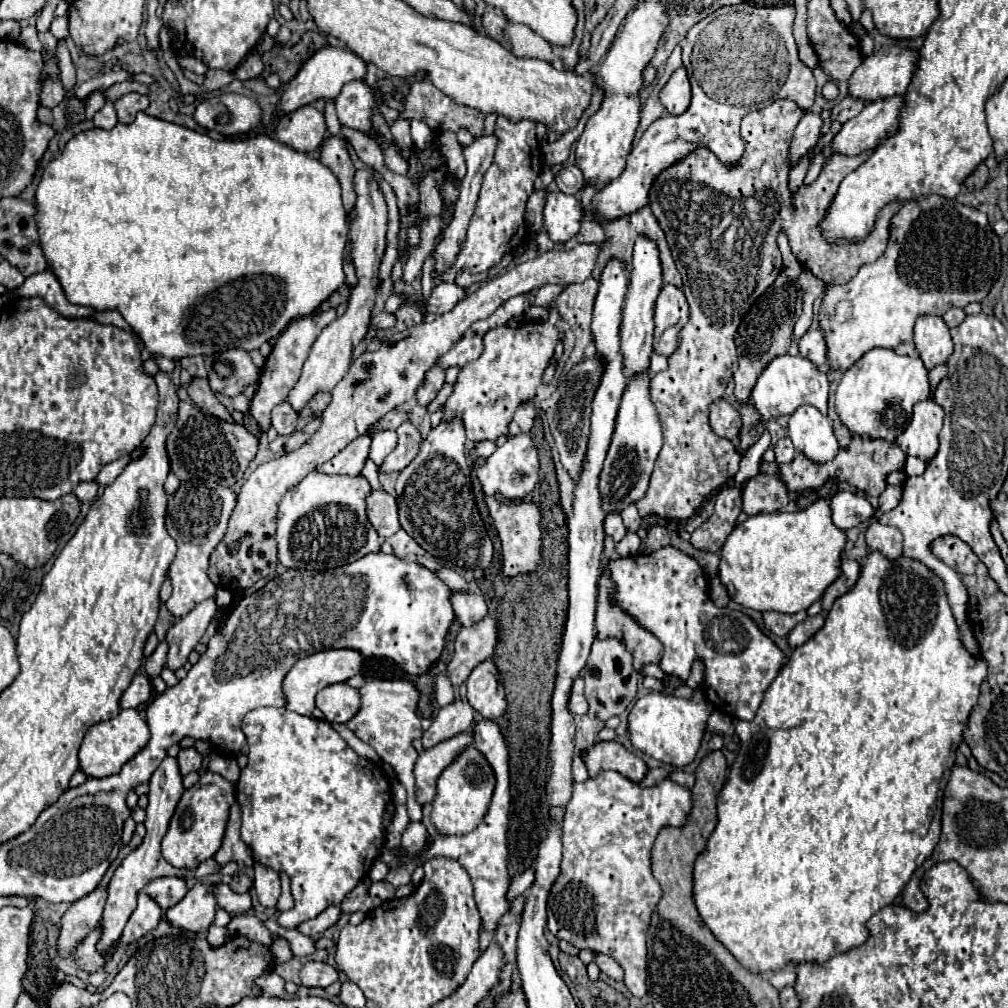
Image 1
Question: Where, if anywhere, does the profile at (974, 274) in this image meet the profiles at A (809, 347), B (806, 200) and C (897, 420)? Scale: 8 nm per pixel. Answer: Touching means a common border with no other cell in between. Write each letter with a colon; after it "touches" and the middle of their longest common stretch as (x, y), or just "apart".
A: touches (825, 344)
B: touches (877, 258)
C: touches (865, 353)

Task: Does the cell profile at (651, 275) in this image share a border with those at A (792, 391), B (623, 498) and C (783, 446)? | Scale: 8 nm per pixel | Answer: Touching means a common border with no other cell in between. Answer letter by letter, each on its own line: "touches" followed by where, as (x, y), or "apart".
A: apart
B: touches (638, 372)
C: apart

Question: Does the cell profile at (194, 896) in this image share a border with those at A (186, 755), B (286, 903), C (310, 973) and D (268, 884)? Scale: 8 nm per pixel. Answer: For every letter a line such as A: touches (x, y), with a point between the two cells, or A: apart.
A: apart
B: apart
C: apart
D: apart

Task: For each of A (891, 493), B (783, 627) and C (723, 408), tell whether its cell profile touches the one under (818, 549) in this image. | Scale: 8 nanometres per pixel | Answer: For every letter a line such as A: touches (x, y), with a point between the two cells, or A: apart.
A: apart
B: touches (784, 612)
C: apart

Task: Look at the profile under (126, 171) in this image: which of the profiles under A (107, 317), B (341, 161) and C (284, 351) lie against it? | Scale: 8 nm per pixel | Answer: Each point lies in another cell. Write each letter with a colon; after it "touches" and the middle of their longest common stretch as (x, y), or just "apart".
A: touches (120, 314)
B: touches (338, 182)
C: touches (295, 319)

